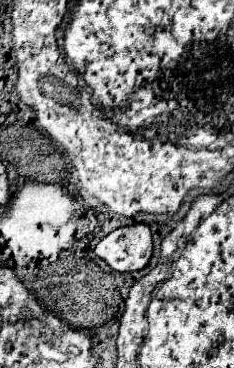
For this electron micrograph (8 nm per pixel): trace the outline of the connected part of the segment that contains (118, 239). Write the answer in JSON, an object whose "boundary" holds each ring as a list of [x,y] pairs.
{"boundary":[[[147,224],[117,228],[97,244],[95,254],[115,272],[143,270],[153,254],[151,230]]]}

